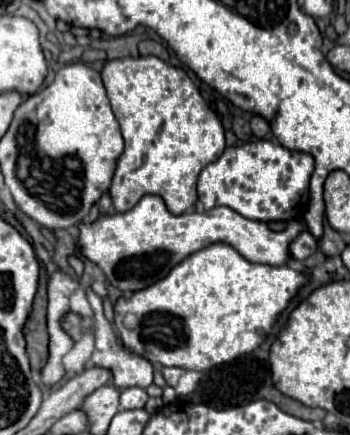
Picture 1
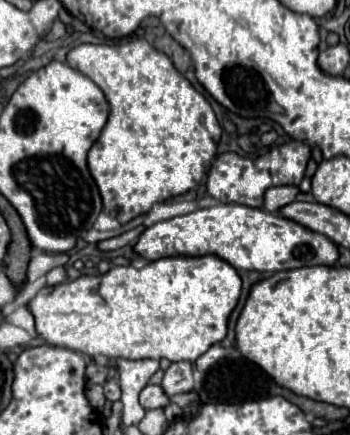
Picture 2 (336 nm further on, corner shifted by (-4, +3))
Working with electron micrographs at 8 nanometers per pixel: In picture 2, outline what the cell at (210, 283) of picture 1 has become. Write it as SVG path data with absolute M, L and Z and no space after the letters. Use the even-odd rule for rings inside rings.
M166 256L148 262L136 270L132 266L114 266L102 276L82 276L52 288L42 288L32 300L30 310L36 318L38 334L52 346L70 348L88 356L104 354L108 358L168 358L170 362L196 362L210 346L220 344L228 334L228 318L242 294L242 278L226 260L204 256Z

